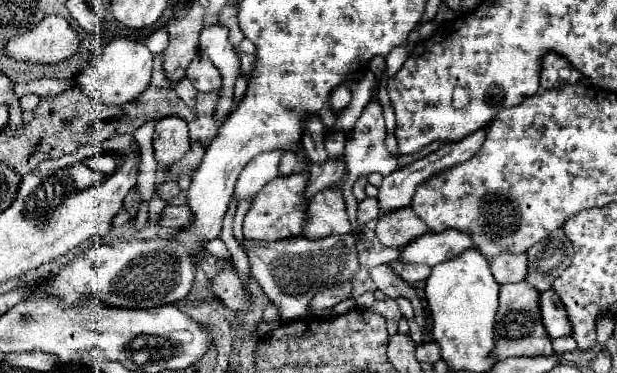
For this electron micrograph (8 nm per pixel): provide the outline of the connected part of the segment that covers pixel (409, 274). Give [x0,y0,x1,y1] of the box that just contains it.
[389,258,431,284]

